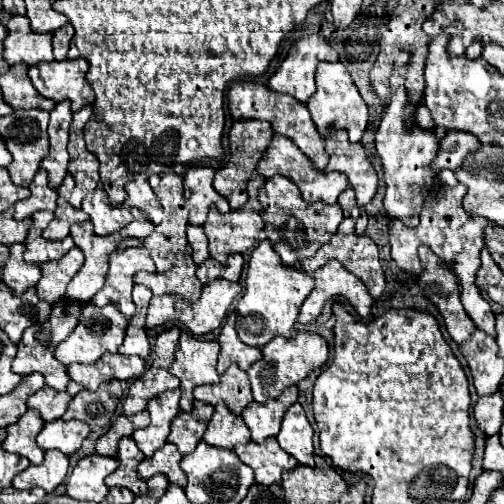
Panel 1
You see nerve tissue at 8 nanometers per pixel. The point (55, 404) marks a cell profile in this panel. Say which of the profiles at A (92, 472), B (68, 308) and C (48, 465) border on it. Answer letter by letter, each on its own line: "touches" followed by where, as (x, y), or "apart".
A: apart
B: touches (56, 389)
C: apart

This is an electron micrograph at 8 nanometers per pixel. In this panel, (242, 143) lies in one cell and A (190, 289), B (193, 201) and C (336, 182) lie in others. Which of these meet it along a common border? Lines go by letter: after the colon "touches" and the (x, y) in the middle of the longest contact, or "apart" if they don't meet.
A: apart
B: touches (219, 192)
C: touches (263, 153)

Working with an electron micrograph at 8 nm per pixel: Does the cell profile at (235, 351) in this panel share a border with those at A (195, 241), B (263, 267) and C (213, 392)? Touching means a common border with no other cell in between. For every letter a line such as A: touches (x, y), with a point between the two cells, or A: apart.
A: apart
B: touches (237, 332)
C: touches (236, 366)

